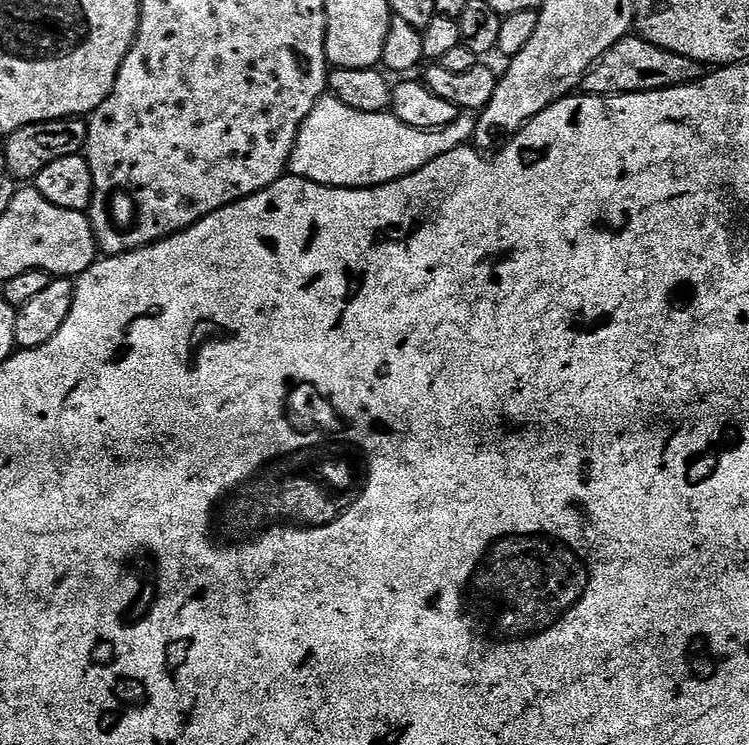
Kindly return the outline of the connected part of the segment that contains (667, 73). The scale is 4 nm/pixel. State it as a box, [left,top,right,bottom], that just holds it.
[582,34,706,96]

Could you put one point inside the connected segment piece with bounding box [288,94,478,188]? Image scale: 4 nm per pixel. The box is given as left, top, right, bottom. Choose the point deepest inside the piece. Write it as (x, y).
(338, 146)

